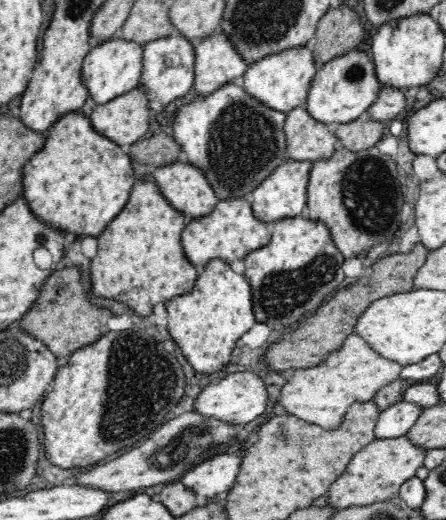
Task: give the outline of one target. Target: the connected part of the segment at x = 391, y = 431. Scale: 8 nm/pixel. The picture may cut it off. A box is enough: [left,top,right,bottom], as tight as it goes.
[374,401,423,439]

